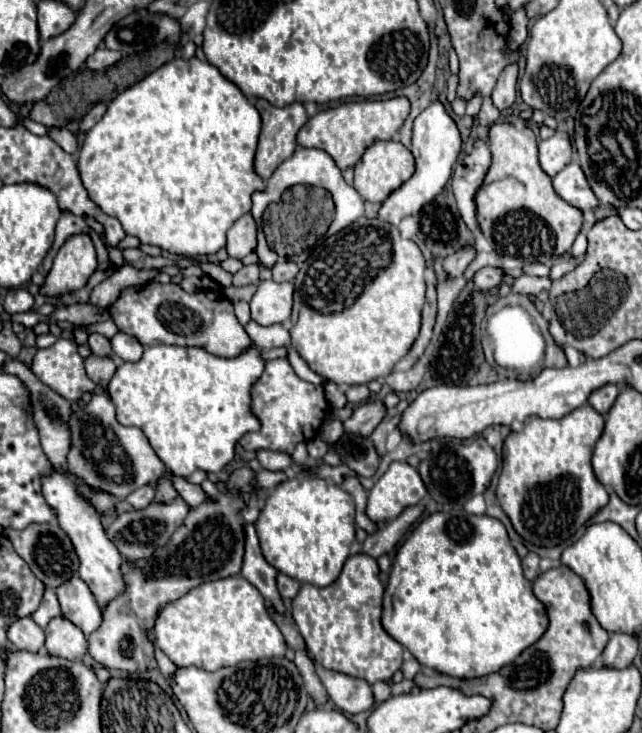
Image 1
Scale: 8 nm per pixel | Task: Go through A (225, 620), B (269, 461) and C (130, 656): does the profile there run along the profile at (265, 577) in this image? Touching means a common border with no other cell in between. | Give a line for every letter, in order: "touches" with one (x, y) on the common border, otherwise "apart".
A: touches (257, 589)
B: apart
C: touches (244, 547)

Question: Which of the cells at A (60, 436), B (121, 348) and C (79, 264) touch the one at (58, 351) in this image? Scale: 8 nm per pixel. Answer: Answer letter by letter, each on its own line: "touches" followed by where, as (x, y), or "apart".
A: touches (48, 385)
B: apart
C: apart

